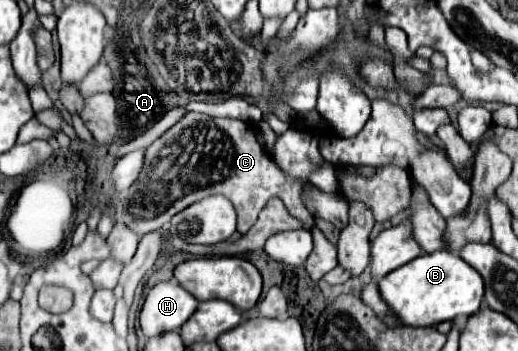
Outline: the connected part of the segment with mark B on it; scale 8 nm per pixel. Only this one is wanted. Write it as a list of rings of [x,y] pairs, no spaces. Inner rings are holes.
[[[436,251],[436,253],[424,253],[410,263],[394,269],[386,277],[378,281],[378,289],[382,295],[382,301],[388,305],[388,309],[394,313],[398,323],[406,327],[432,327],[442,321],[452,321],[456,315],[474,315],[480,309],[482,295],[484,295],[484,281],[482,277],[458,255],[450,251]]]

